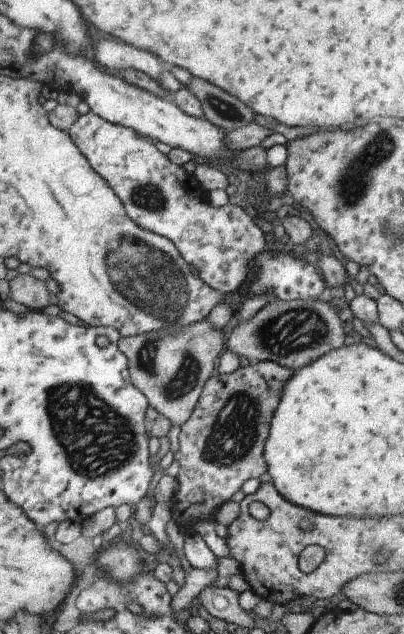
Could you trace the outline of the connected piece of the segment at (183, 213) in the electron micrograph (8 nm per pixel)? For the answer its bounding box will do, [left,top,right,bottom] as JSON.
[69,112,268,293]

